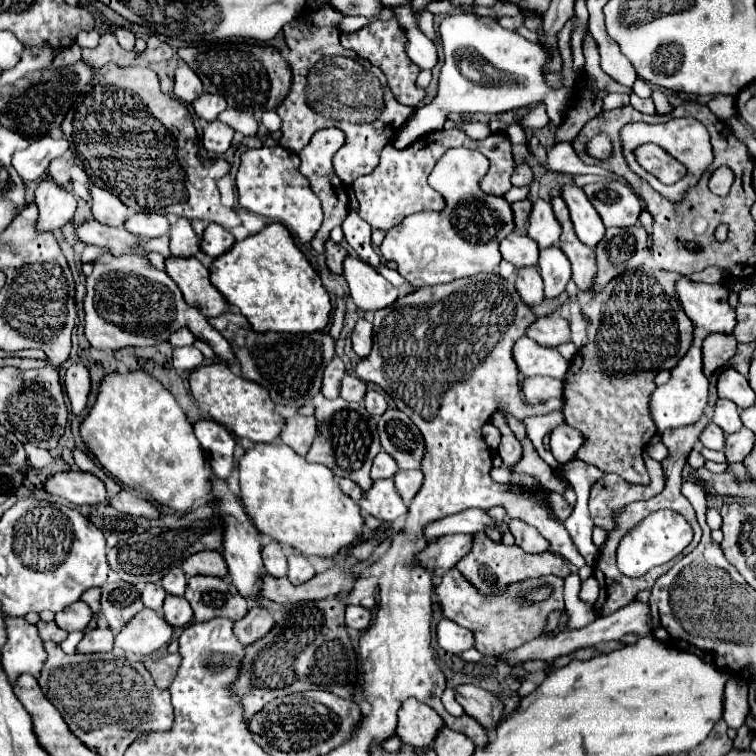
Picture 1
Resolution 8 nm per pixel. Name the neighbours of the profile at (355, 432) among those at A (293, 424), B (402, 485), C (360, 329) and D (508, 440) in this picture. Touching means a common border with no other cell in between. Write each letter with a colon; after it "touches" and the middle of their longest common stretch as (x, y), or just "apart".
A: touches (315, 436)
B: apart
C: apart
D: apart

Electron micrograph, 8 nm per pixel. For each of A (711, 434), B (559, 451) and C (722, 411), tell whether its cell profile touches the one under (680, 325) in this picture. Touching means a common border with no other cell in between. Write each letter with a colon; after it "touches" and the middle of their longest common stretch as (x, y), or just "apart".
A: apart
B: touches (580, 432)
C: apart

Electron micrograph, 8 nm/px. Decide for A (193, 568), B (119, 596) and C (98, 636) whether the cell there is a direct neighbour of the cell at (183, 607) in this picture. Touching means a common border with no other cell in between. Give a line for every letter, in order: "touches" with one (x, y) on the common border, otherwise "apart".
A: apart
B: apart
C: apart

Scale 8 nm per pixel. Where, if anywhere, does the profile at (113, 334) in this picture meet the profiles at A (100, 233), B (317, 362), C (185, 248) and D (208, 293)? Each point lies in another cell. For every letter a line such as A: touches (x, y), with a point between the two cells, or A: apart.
A: touches (126, 254)
B: touches (222, 336)
C: apart
D: touches (183, 296)

